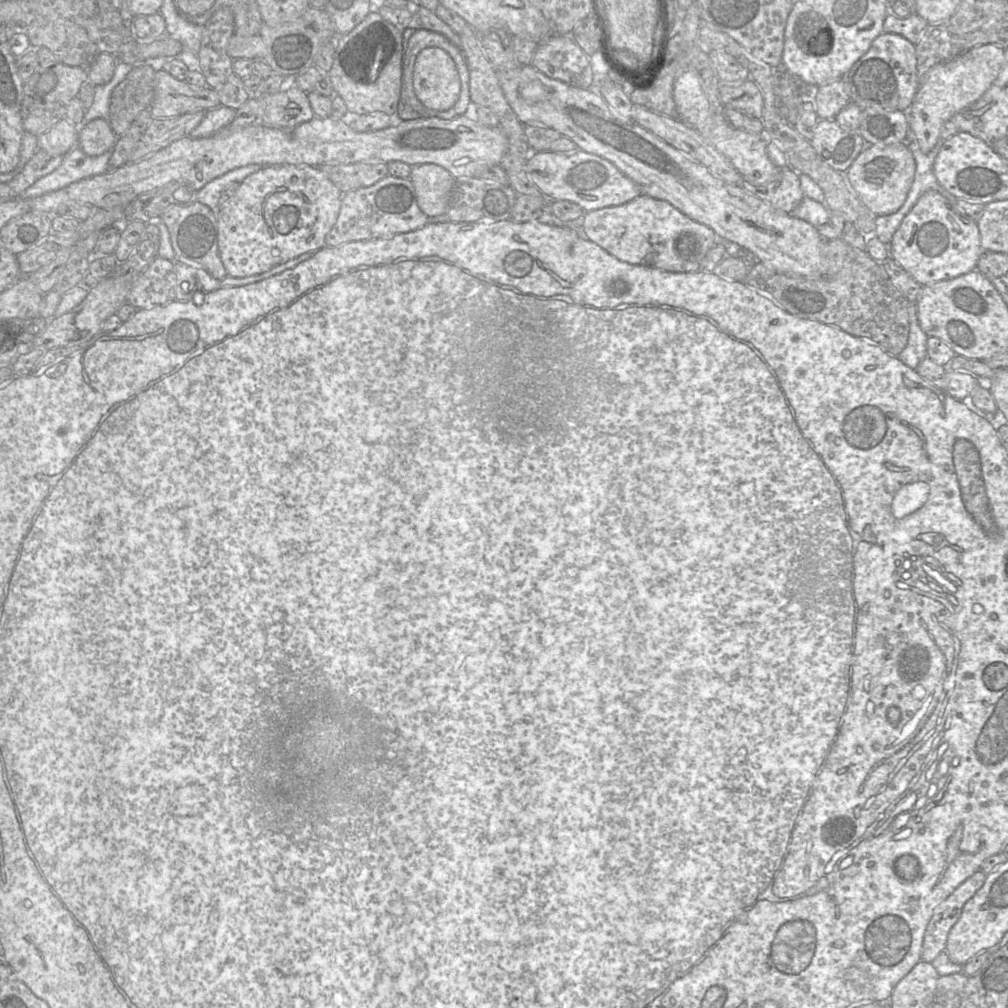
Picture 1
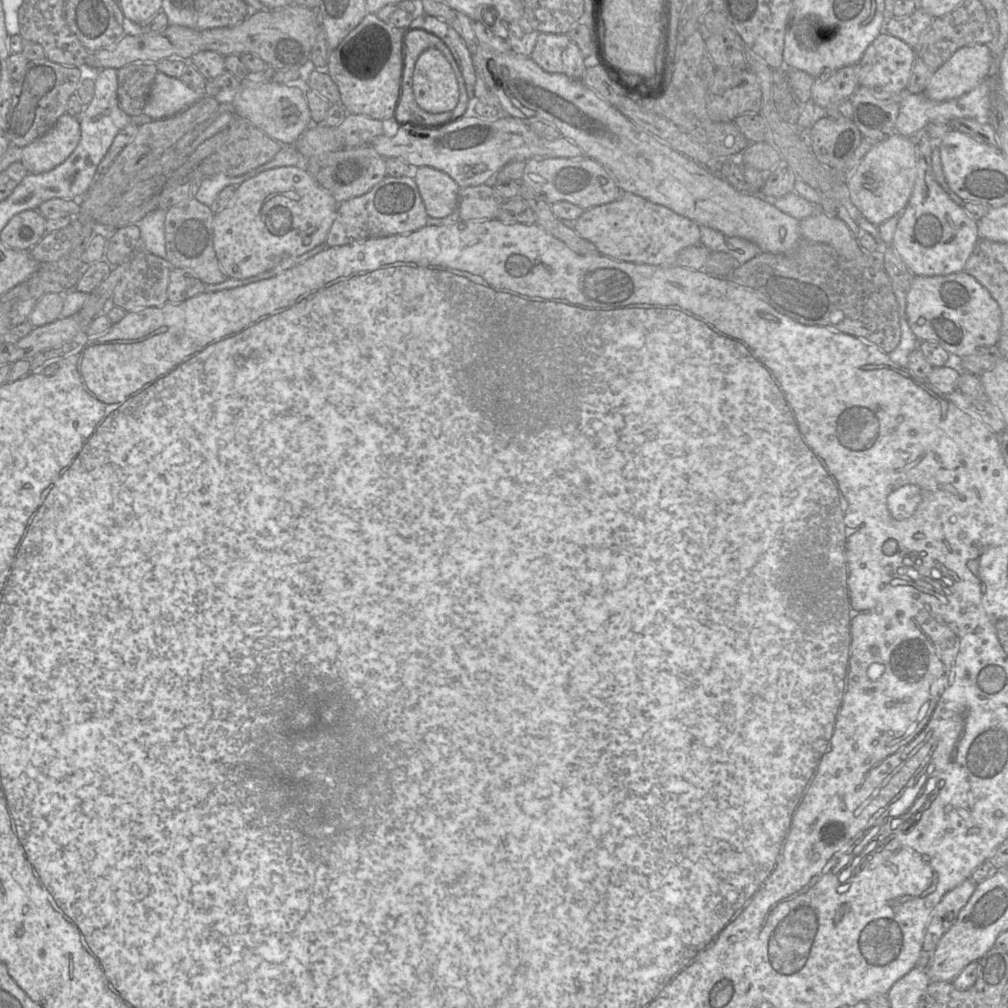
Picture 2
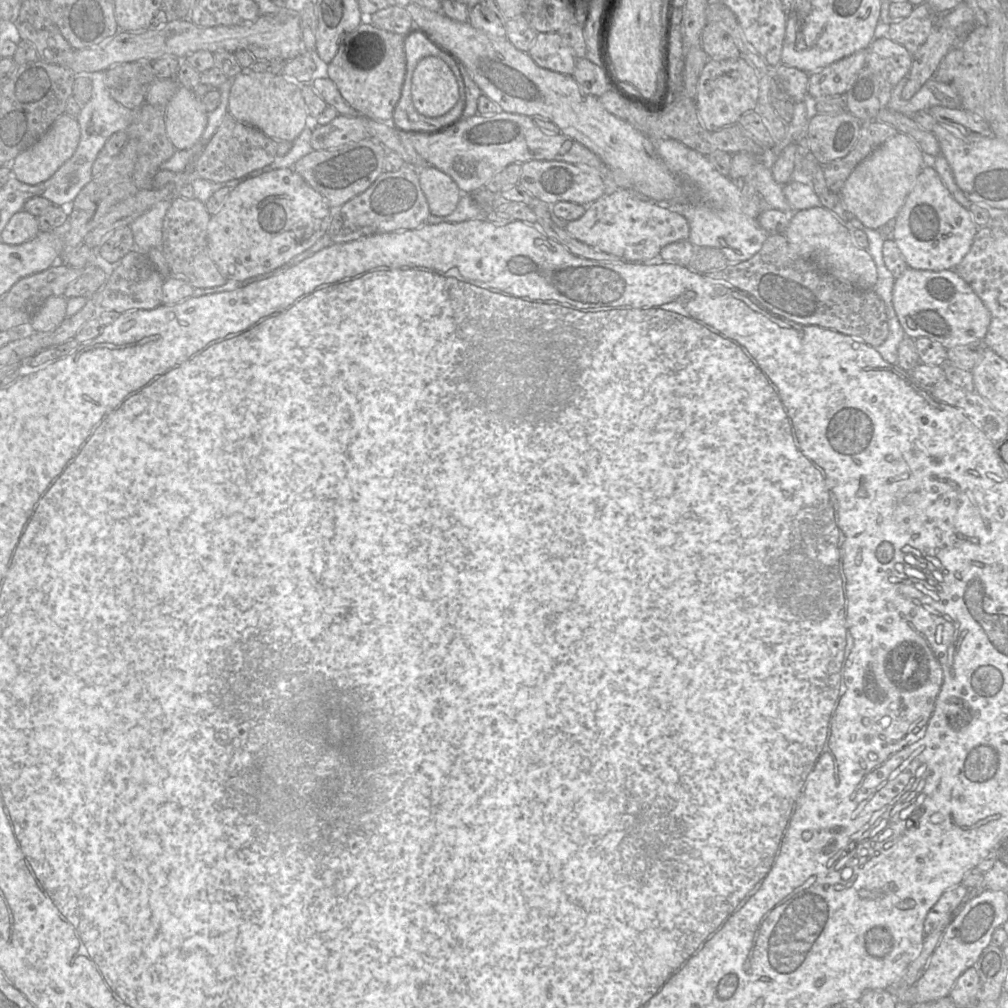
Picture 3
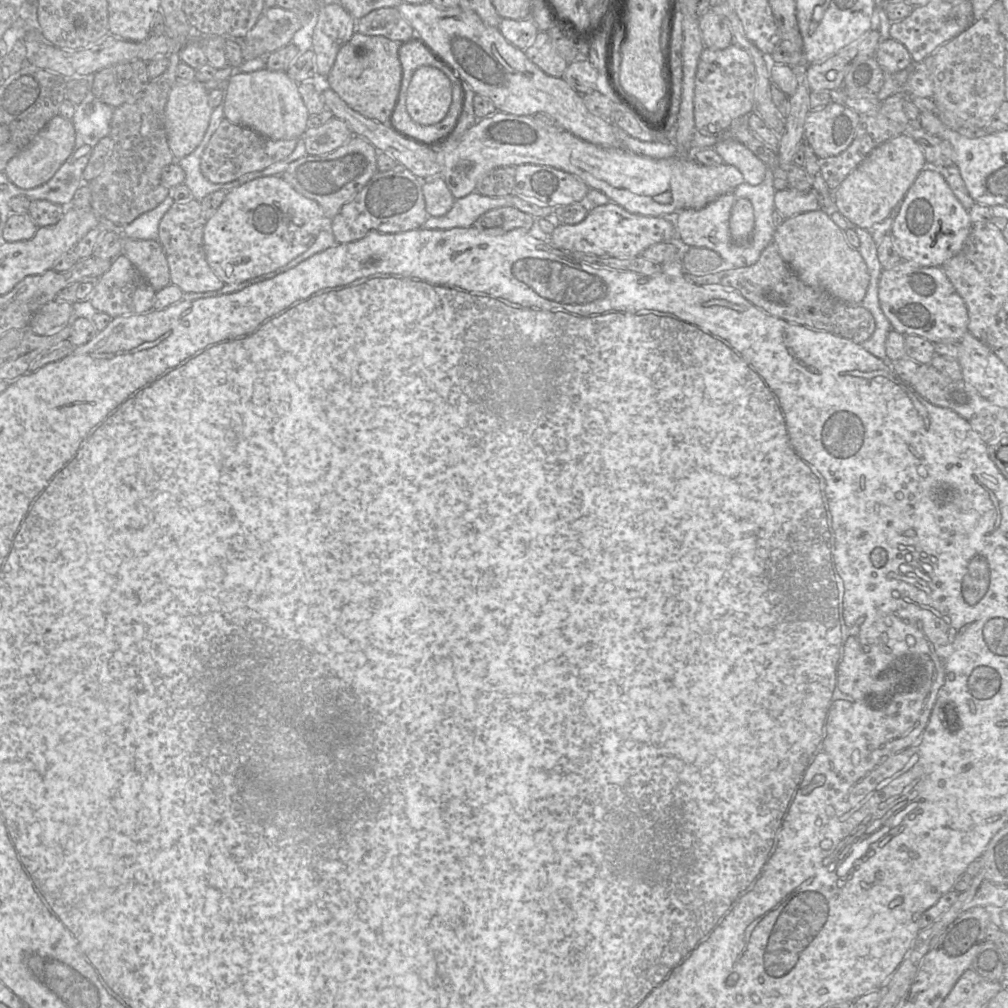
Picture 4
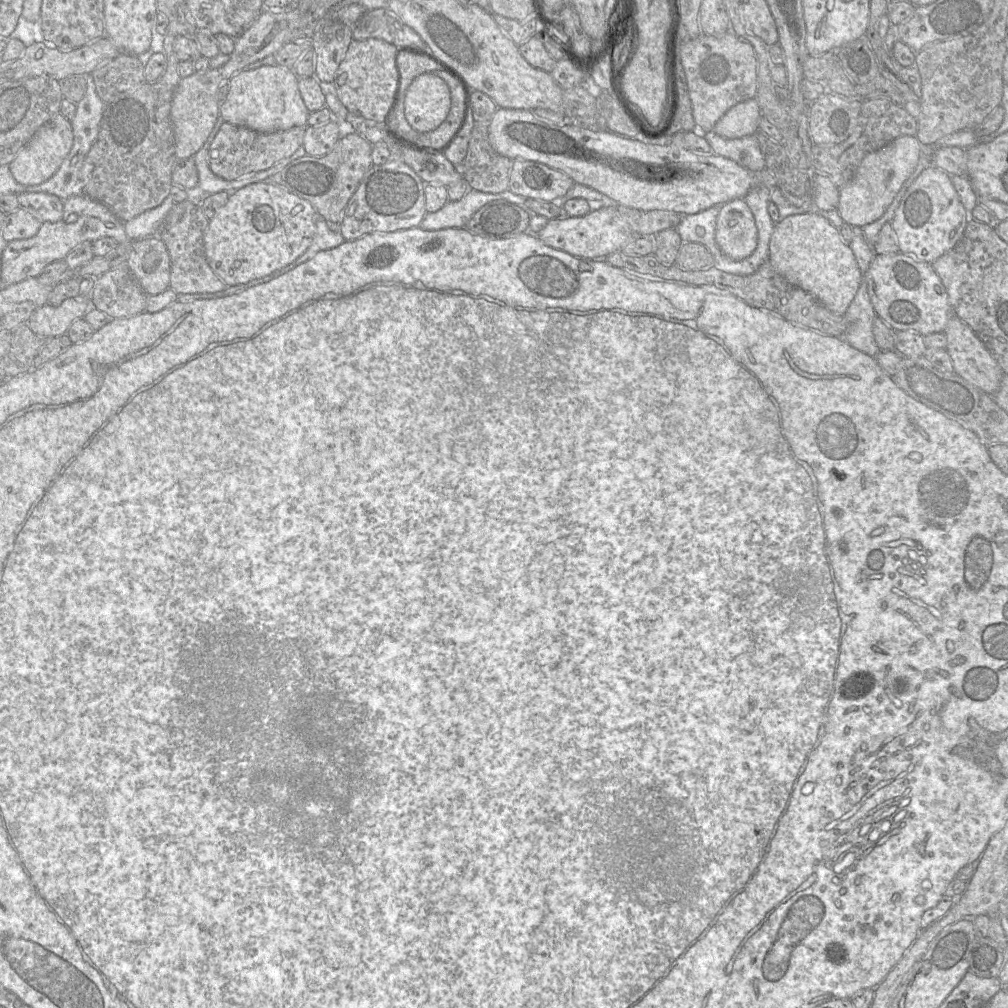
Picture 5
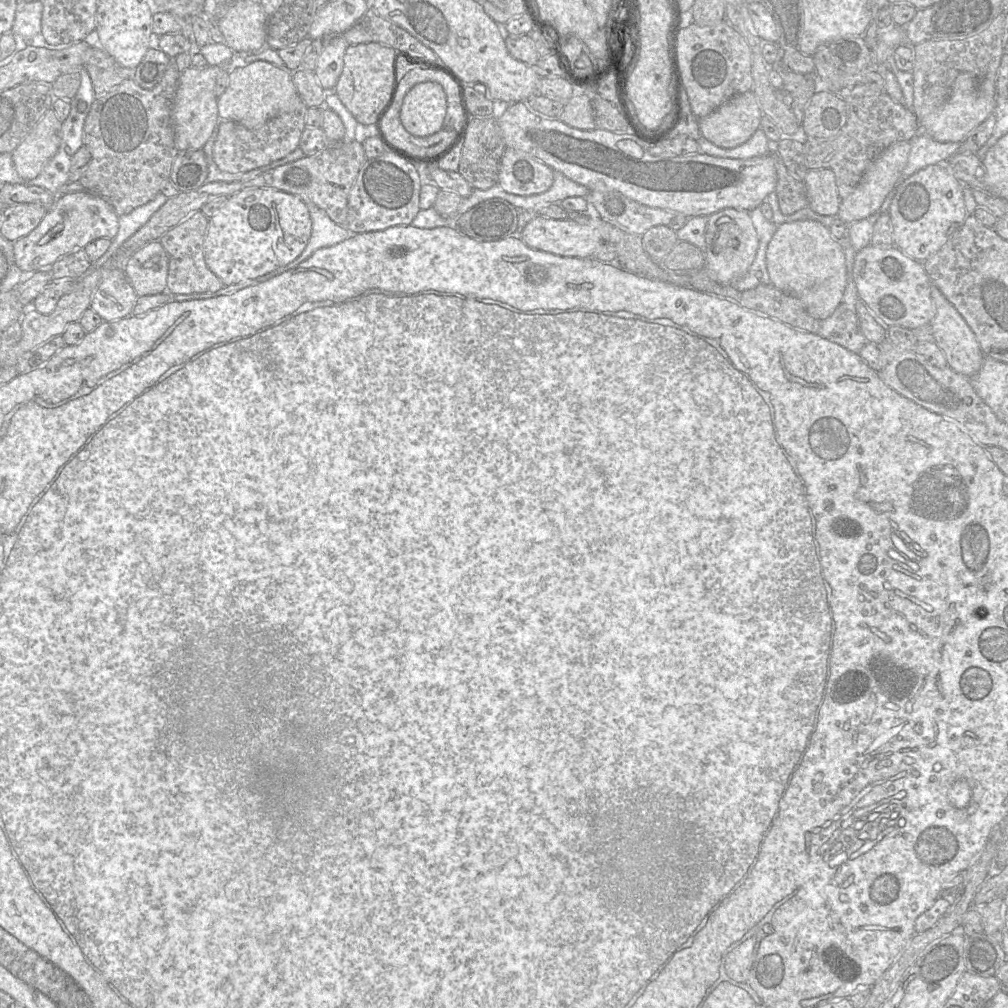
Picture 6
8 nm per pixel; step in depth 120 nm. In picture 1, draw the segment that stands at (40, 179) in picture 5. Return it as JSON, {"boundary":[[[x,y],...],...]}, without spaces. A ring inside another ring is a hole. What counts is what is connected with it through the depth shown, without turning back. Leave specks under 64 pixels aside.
{"boundary":[[[63,118],[47,132],[38,136],[37,148],[52,155],[65,156],[78,141],[78,134],[79,127]]]}

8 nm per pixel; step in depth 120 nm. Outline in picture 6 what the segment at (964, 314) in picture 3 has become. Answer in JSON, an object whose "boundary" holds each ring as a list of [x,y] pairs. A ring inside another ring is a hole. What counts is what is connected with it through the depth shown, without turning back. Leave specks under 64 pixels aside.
{"boundary":[[[869,244],[857,251],[853,277],[860,299],[887,327],[915,329],[930,324],[935,316],[932,282],[923,263],[907,256],[895,245],[880,247]]]}

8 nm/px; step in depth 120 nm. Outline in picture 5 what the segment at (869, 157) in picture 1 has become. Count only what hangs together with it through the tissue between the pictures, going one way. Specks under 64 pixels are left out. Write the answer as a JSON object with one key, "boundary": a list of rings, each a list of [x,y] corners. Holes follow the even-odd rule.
{"boundary":[[[901,136],[882,148],[868,153],[852,179],[839,190],[837,211],[844,222],[863,227],[878,220],[915,170],[921,154],[916,136]]]}

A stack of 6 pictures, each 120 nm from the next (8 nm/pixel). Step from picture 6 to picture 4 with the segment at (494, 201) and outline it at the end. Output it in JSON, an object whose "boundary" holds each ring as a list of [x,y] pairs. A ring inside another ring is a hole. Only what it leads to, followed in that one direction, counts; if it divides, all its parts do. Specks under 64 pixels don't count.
{"boundary":[[[503,206],[485,212],[477,218],[473,226],[488,235],[499,236],[516,228],[530,230],[533,224],[532,215],[514,206]]]}

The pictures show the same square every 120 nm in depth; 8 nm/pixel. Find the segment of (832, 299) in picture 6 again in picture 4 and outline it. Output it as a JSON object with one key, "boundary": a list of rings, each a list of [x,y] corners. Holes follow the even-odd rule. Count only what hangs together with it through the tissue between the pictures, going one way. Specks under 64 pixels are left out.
{"boundary":[[[820,208],[786,218],[776,227],[773,242],[783,260],[806,284],[850,304],[860,304],[870,282],[867,265],[858,249],[849,245],[844,231]]]}

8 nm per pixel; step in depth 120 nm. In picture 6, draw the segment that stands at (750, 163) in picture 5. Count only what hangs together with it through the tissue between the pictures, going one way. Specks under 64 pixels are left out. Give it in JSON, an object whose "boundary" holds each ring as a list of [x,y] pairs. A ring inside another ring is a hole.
{"boundary":[[[759,127],[752,137],[734,148],[721,148],[701,136],[698,140],[700,149],[705,154],[733,159],[748,159],[769,154],[773,144],[769,141],[764,131]]]}

